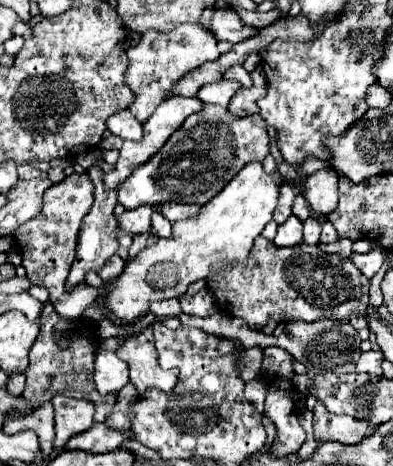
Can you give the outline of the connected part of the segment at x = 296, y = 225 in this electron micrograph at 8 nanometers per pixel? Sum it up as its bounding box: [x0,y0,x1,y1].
[275,216,303,248]

